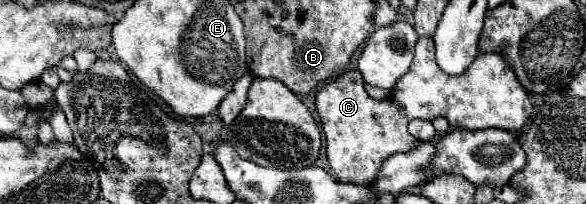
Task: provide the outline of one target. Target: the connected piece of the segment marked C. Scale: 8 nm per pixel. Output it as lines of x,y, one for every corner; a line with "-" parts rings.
432,38
418,40
410,72
398,80
386,100
370,98
360,72
348,70
318,92
316,108
326,134
326,156
336,178
344,184
362,186
368,186
376,178
388,156
408,152
420,143
408,135
408,122
414,118
434,120
436,116
444,116
452,128
500,128
518,132
532,116
528,92
500,54
480,54
466,74
446,76
434,60

